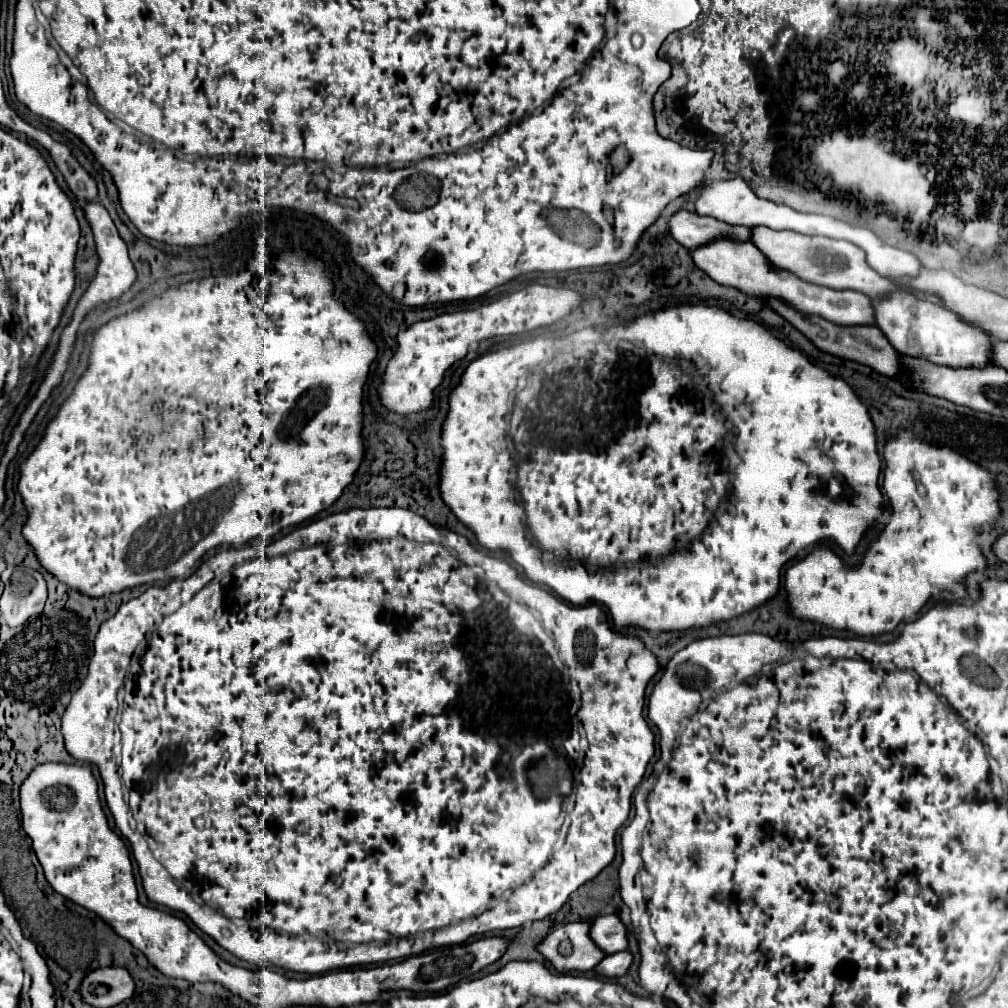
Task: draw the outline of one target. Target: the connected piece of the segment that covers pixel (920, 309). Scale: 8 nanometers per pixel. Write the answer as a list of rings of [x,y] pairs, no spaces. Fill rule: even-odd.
[[[894,295],[892,299],[882,299],[874,303],[876,307],[876,327],[884,331],[892,347],[900,353],[916,359],[924,359],[944,367],[976,367],[984,369],[990,365],[990,355],[996,339],[984,329],[964,323],[960,315],[944,307],[932,307],[918,299],[908,299],[908,295]]]

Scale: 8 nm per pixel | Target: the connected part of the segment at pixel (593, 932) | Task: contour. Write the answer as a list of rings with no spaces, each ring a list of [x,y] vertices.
[[[618,915],[596,917],[590,927],[590,937],[606,953],[618,953],[628,949],[626,925],[620,921]]]

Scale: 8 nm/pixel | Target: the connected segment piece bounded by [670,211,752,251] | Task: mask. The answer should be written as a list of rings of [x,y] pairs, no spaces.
[[[678,211],[670,219],[670,235],[690,251],[694,251],[702,245],[708,245],[712,241],[718,241],[718,239],[732,239],[738,243],[752,241],[750,227],[720,223],[718,219],[700,217],[696,213],[688,213],[688,211]]]

